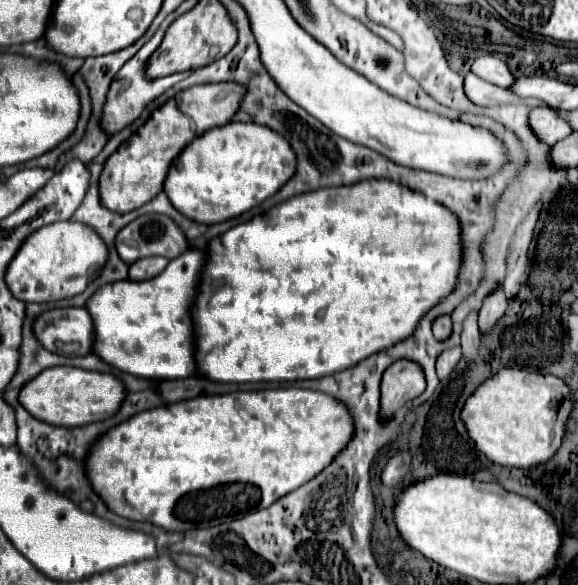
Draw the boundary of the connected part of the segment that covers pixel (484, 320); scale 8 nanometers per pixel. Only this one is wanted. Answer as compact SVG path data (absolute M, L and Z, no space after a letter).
M495 290L493 294L489 294L479 312L479 332L491 334L495 324L503 318L505 310L507 310L507 300L505 300L503 290Z

